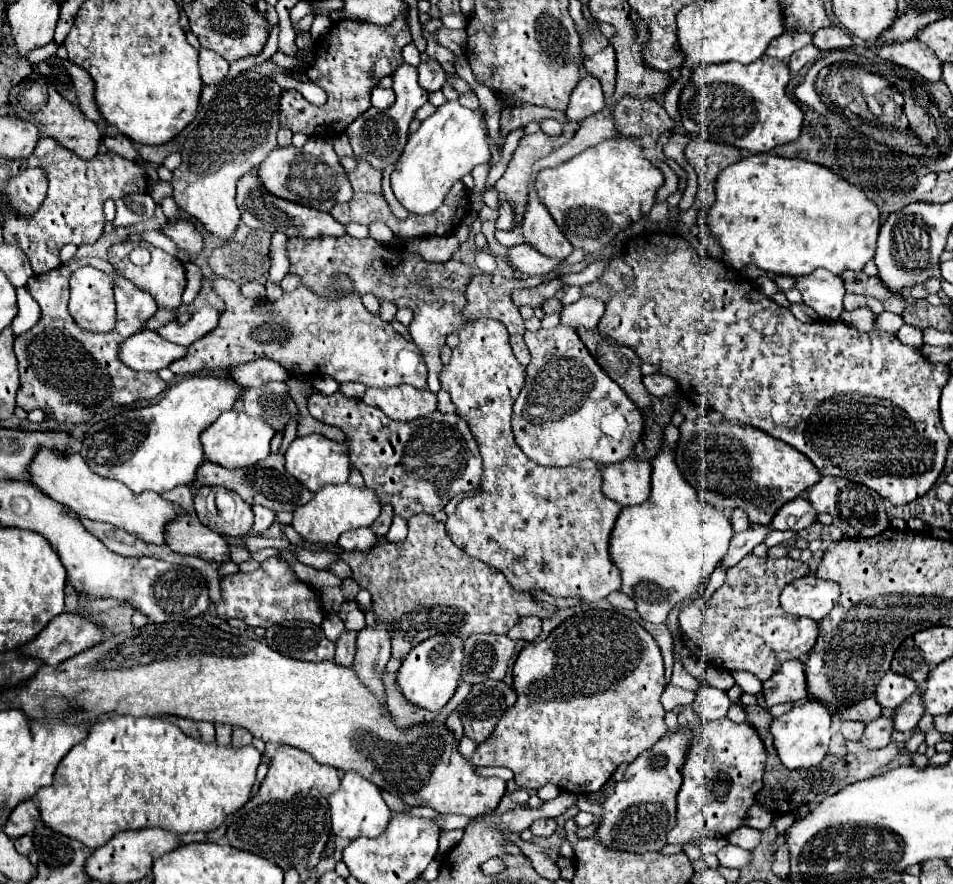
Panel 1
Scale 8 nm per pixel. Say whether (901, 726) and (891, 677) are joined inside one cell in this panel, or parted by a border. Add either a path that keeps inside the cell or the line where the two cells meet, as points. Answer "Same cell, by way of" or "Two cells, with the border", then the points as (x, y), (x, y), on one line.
Two cells, with the border (888, 712), (891, 712), (893, 707), (900, 706), (908, 696), (917, 691)

